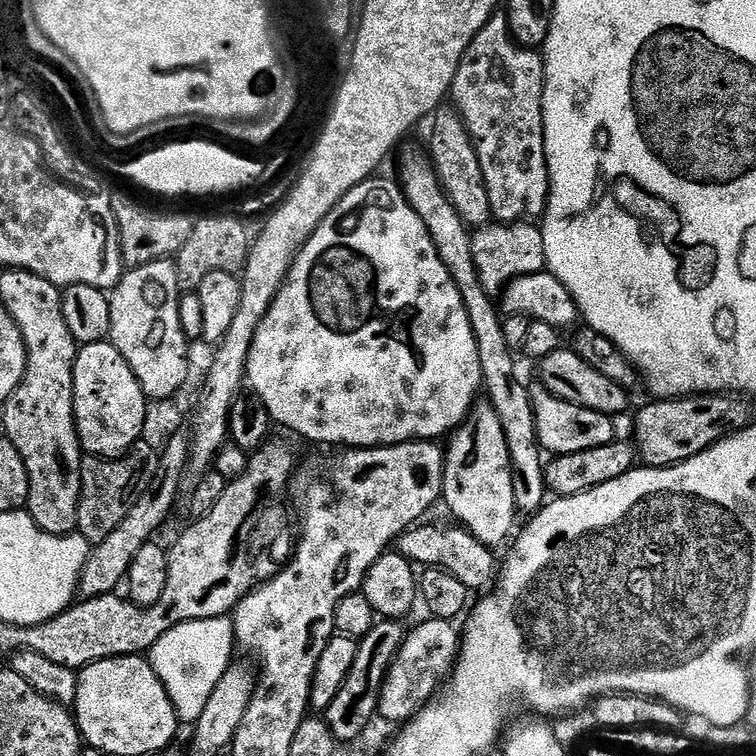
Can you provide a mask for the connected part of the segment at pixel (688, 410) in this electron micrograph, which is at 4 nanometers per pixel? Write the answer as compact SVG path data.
M736 394L682 396L679 400L651 401L636 416L634 447L641 465L650 468L672 468L686 462L727 436L733 436L753 423L752 408L747 399Z

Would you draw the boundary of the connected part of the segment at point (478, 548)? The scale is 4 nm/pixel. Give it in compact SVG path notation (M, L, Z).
M421 523L403 532L394 545L395 551L412 561L413 565L441 568L449 572L473 593L483 593L495 585L498 579L498 560L496 564L497 553L493 549L478 542L478 538L474 538L474 534L463 526L439 528L436 524L428 523Z

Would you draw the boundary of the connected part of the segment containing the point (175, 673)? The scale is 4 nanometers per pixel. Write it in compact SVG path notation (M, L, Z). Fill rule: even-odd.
M228 616L209 620L187 620L170 629L150 650L150 663L154 674L162 682L166 694L176 711L177 721L195 725L196 719L206 710L214 686L226 674L233 663L232 648L236 644L236 630Z

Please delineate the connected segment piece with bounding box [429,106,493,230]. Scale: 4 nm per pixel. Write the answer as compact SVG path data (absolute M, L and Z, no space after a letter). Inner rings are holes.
M442 106L433 115L432 134L430 136L430 162L436 170L436 177L448 195L448 201L454 210L468 225L469 229L479 230L493 219L490 210L490 198L482 178L482 166L478 162L477 152L469 138L464 121L453 107Z

